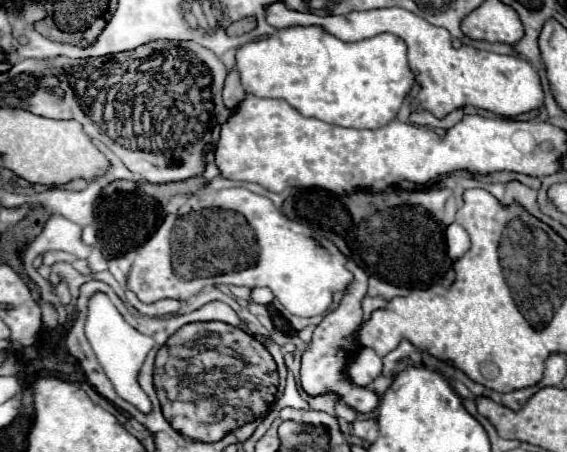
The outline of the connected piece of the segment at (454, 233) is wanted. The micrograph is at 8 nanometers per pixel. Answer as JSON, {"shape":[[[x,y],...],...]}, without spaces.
{"shape":[[[450,223],[446,227],[446,245],[448,245],[448,257],[458,259],[470,249],[470,237],[458,223]]]}

